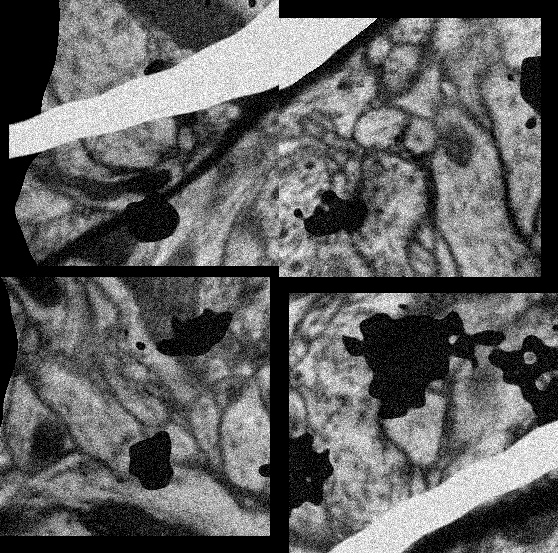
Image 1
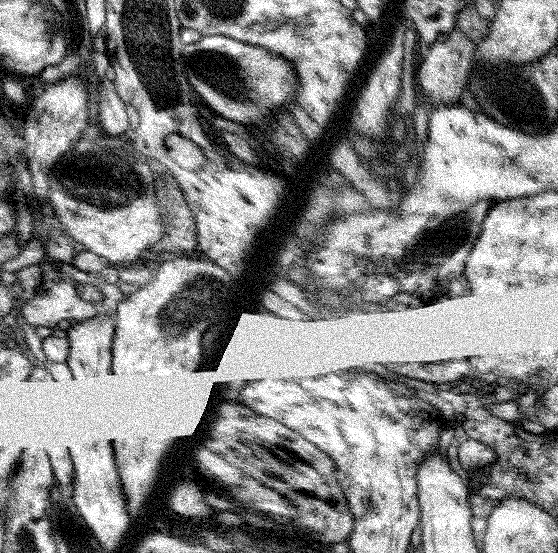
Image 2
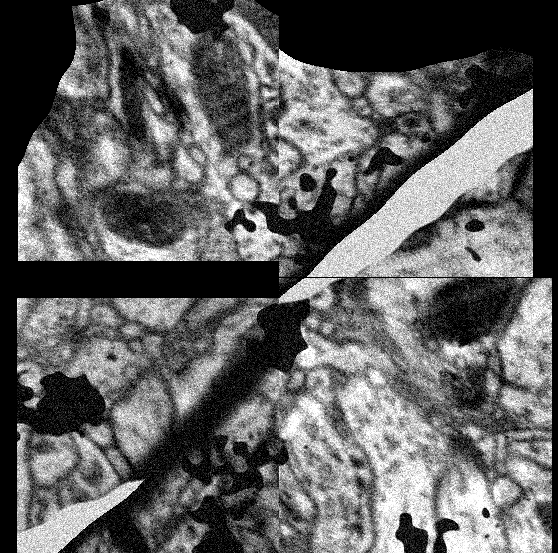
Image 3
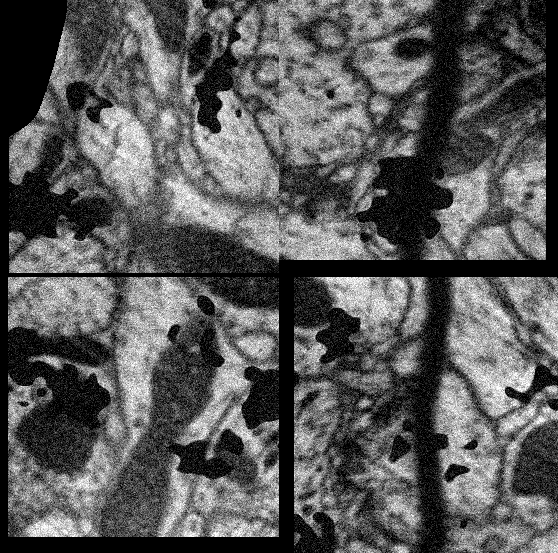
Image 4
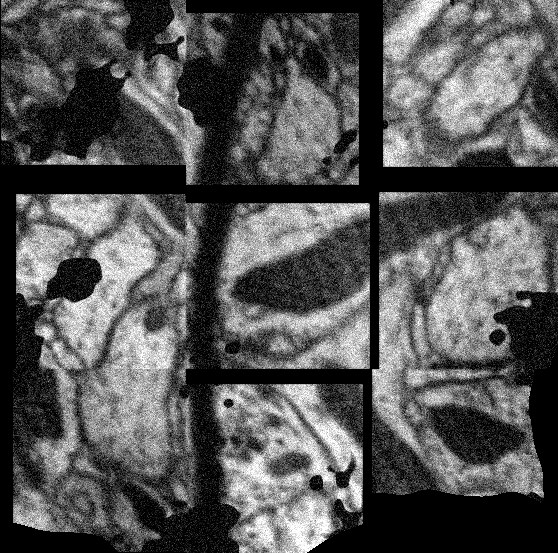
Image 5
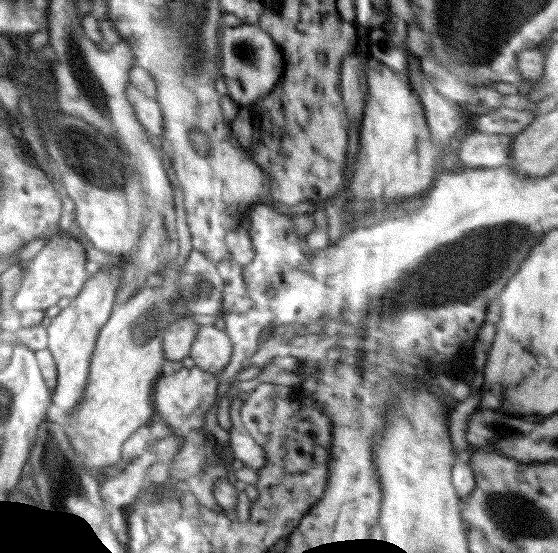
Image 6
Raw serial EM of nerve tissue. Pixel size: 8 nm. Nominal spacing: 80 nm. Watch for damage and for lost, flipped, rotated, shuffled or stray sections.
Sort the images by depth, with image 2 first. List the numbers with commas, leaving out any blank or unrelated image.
2, 3, 6, 1, 5, 4

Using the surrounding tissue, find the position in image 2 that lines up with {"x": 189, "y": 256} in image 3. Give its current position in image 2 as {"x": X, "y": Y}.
{"x": 137, "y": 223}

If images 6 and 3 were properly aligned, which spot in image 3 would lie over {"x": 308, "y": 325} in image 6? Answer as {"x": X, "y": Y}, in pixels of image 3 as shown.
{"x": 346, "y": 335}

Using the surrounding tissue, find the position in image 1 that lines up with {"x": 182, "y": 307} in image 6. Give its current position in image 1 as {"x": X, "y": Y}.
{"x": 416, "y": 98}

